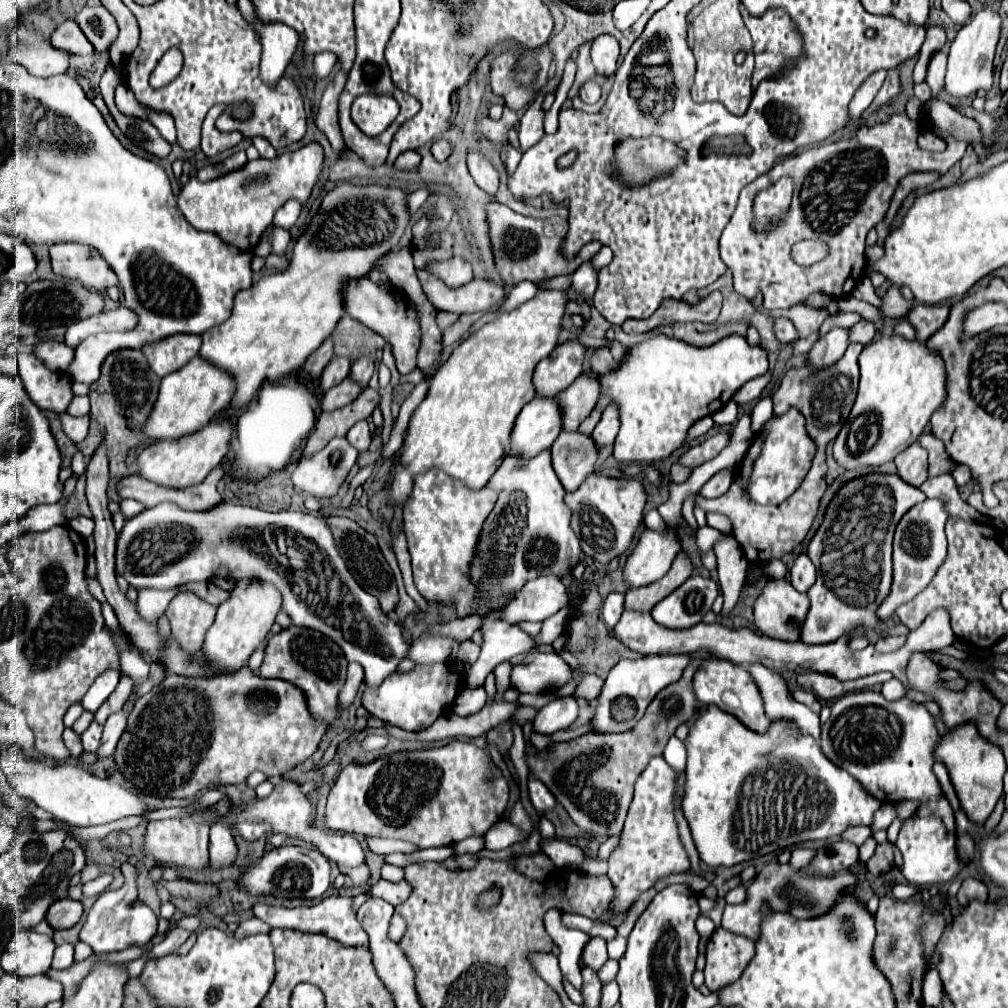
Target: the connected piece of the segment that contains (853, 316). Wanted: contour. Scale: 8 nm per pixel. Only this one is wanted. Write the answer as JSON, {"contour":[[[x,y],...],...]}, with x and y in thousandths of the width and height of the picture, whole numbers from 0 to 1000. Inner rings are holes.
{"contour":[[[831,309],[829,313],[823,313],[823,314],[819,314],[819,318],[815,320],[815,324],[813,326],[813,334],[816,334],[823,328],[823,326],[827,326],[827,324],[837,324],[837,326],[841,326],[843,322],[847,322],[847,320],[851,320],[855,316],[855,313],[853,311],[843,311],[843,309]]]}

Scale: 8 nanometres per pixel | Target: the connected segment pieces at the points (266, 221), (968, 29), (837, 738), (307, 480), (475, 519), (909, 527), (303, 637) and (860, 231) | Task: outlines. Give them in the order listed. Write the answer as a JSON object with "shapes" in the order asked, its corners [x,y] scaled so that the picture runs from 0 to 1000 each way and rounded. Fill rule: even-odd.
{"shapes":[[[[312,140],[300,148],[278,152],[272,158],[258,156],[254,160],[246,160],[242,166],[206,182],[190,176],[177,193],[177,207],[194,227],[216,231],[228,243],[240,249],[250,249],[256,243],[260,229],[270,221],[272,211],[284,199],[294,197],[302,203],[308,197],[312,184],[317,180],[319,168],[321,146]]],[[[984,9],[968,13],[948,35],[940,53],[940,68],[937,76],[937,90],[946,98],[968,94],[970,88],[982,88],[986,82],[986,51],[992,37],[992,15]]],[[[865,684],[847,686],[829,693],[813,729],[815,747],[849,771],[865,791],[877,797],[895,793],[911,795],[911,803],[895,814],[889,834],[897,850],[895,866],[905,878],[940,876],[958,860],[948,844],[946,805],[938,791],[935,791],[935,781],[925,767],[925,747],[931,733],[933,727],[917,699],[901,691],[879,695],[873,686]]],[[[333,434],[310,453],[298,453],[290,469],[290,479],[300,489],[315,495],[327,495],[343,477],[353,453],[355,447],[341,434]]],[[[435,465],[413,473],[411,487],[401,503],[401,531],[405,535],[405,547],[409,553],[409,566],[413,584],[425,596],[452,598],[454,612],[476,608],[486,604],[482,598],[470,598],[474,584],[464,576],[464,561],[470,551],[470,541],[476,531],[478,519],[492,499],[492,489],[484,483],[476,487],[462,485],[456,477],[446,475]]],[[[919,495],[907,501],[893,515],[887,531],[887,578],[883,590],[871,604],[871,612],[883,612],[887,604],[895,600],[895,596],[905,594],[925,576],[927,568],[938,555],[938,531],[937,531],[938,515],[940,509],[937,507],[937,499],[933,495]]],[[[290,620],[266,634],[262,656],[258,662],[258,672],[276,672],[298,682],[306,689],[306,703],[310,711],[321,713],[325,715],[325,719],[329,719],[333,715],[335,688],[343,674],[343,660],[345,656],[339,644],[329,634],[315,626]]],[[[889,114],[881,122],[853,126],[845,138],[800,146],[772,158],[762,172],[736,188],[732,205],[714,235],[714,255],[728,271],[728,287],[740,297],[746,297],[750,289],[756,289],[758,307],[778,307],[798,301],[806,289],[817,289],[825,295],[841,293],[858,274],[859,231],[875,219],[891,180],[907,170],[929,168],[938,172],[950,158],[954,158],[960,142],[935,134],[931,128],[929,132],[940,140],[938,150],[915,150],[909,142],[911,122],[897,114]],[[774,176],[784,176],[788,180],[784,207],[778,217],[766,221],[766,229],[744,229],[750,191],[762,188],[762,184]],[[794,237],[819,241],[821,253],[804,265],[790,263],[784,255],[784,247]]]]}

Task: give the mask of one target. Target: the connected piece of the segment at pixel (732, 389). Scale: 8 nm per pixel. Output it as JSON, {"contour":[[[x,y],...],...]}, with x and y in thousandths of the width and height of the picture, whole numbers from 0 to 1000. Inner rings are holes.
{"contour":[[[649,330],[645,336],[625,344],[611,366],[593,372],[595,392],[603,392],[615,408],[615,428],[609,438],[609,453],[613,457],[653,457],[675,445],[683,434],[683,426],[696,414],[706,412],[712,404],[720,402],[726,392],[744,376],[758,372],[762,366],[762,350],[756,342],[744,342],[740,334],[728,330],[702,344],[681,340],[669,332]]]}

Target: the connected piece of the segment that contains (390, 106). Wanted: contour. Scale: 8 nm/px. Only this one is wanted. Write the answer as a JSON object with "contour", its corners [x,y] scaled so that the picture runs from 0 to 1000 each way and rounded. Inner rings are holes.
{"contour":[[[357,94],[349,102],[351,122],[361,133],[368,136],[382,130],[395,112],[396,104],[388,94]]]}

